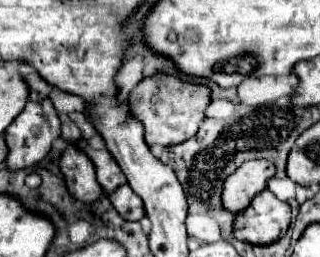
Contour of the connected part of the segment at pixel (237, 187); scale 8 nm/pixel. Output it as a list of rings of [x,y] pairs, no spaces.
[[[246,161],[240,165],[222,187],[222,205],[232,211],[244,211],[250,201],[266,189],[266,181],[274,175],[274,165],[270,161]]]

